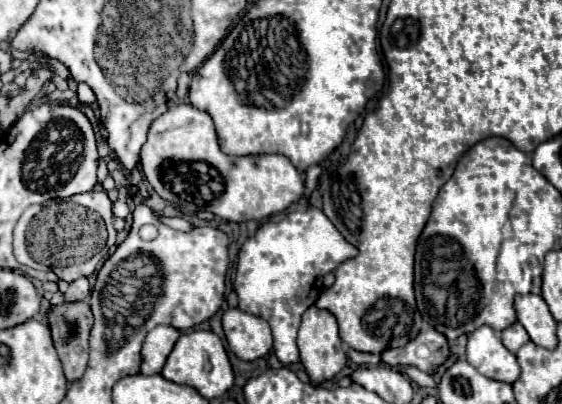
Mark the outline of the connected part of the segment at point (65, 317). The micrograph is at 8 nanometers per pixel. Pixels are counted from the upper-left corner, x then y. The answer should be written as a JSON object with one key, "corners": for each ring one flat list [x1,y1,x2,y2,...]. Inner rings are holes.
{"corners":[[61,303,49,311,49,327,53,333,53,343,63,363,63,373,67,381,77,381,83,377,89,351,89,331,93,325,93,315,89,303]]}

